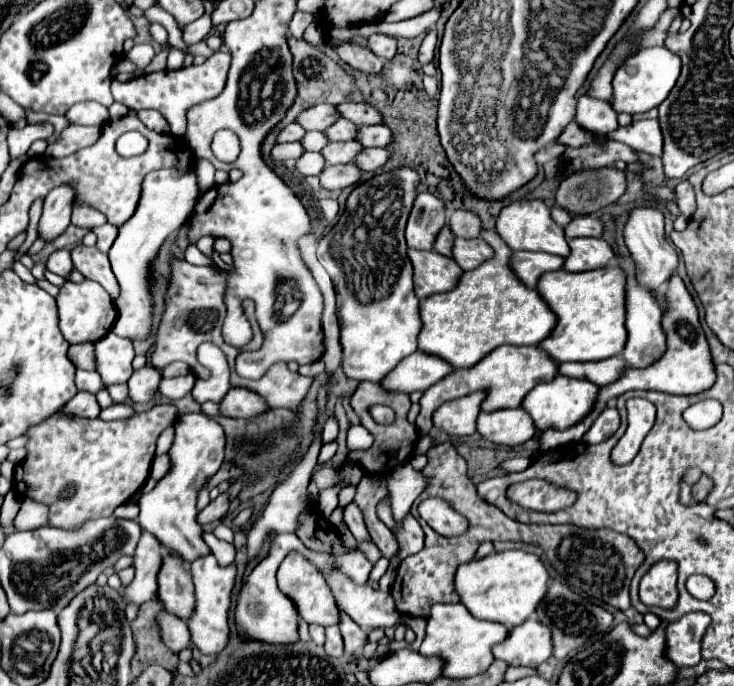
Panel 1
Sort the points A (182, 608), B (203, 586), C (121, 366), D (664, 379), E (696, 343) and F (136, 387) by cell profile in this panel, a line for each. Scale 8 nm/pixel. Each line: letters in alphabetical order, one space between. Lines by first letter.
A
B
C
D E
F

